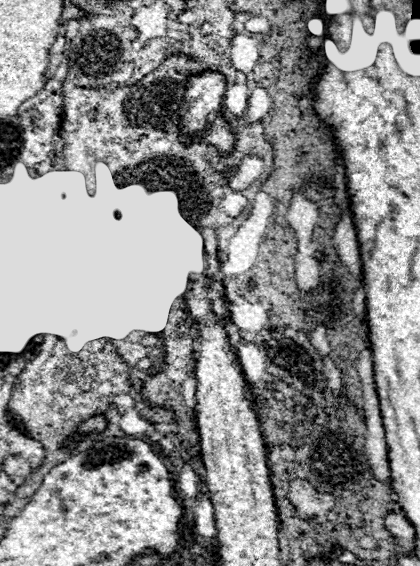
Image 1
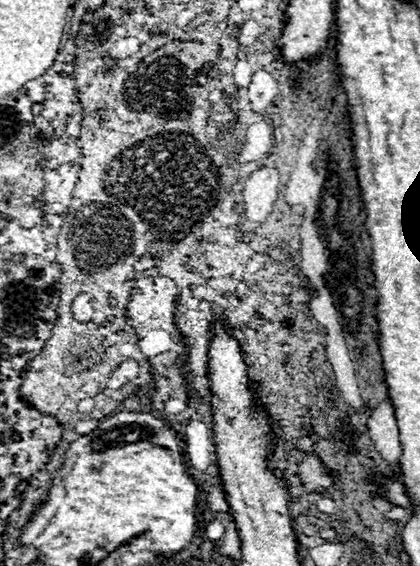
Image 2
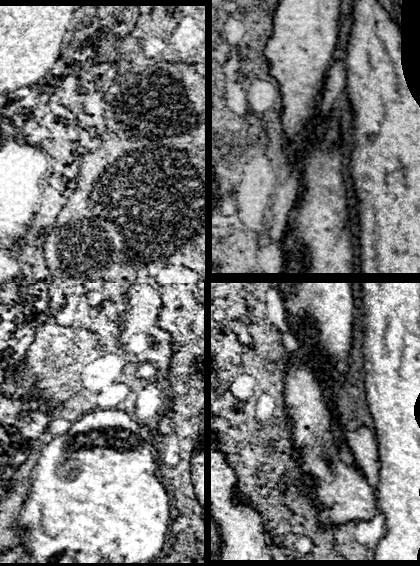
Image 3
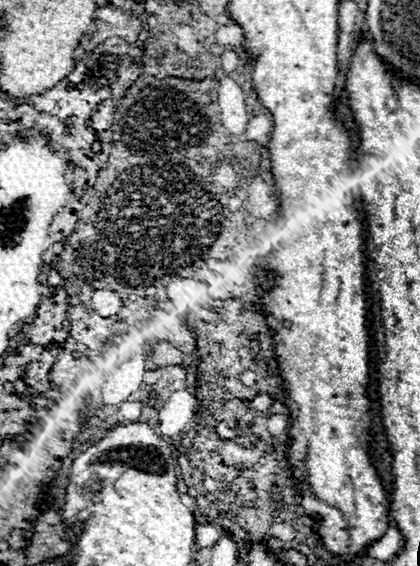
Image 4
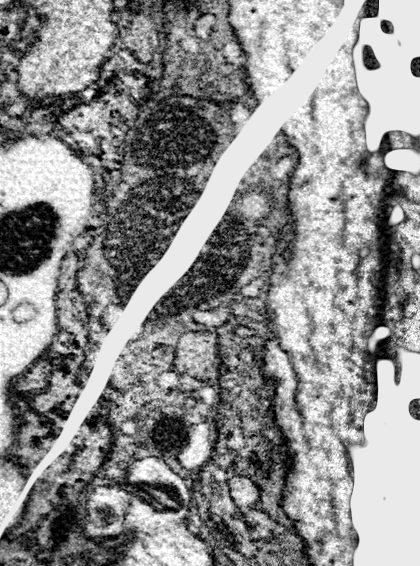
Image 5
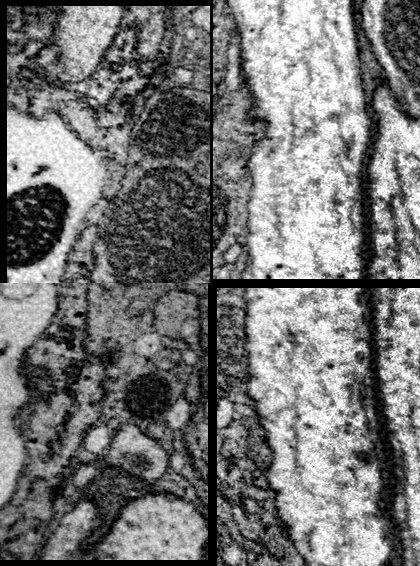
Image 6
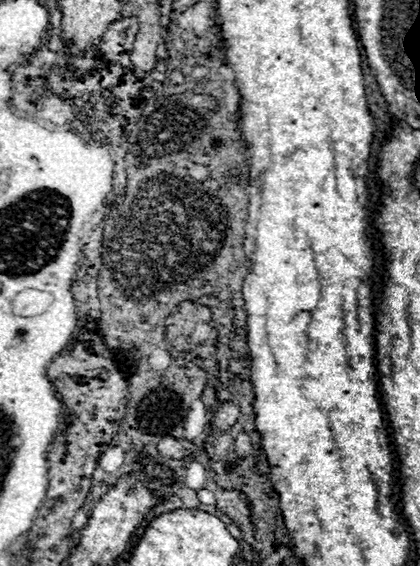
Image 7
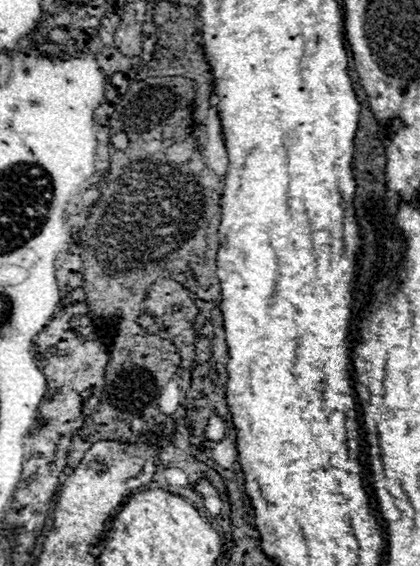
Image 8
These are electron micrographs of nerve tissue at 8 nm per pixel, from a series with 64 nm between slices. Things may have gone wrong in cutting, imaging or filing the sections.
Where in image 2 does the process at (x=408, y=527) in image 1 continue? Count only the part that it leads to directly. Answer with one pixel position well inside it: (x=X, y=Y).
(x=395, y=491)

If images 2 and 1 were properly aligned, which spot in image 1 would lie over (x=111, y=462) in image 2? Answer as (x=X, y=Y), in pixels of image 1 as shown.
(x=101, y=483)

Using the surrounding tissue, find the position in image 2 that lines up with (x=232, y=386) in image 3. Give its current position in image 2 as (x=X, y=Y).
(x=249, y=381)

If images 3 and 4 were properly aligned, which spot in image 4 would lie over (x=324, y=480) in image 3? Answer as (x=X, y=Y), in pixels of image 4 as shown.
(x=340, y=492)

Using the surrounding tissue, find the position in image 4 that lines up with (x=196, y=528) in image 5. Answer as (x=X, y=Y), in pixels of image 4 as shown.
(x=182, y=493)

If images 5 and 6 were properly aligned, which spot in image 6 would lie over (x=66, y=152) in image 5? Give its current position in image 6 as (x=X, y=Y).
(x=66, y=140)

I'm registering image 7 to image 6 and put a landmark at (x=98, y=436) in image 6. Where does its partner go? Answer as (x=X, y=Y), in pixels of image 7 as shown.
(x=112, y=452)

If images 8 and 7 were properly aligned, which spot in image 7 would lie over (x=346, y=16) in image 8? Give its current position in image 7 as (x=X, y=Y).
(x=364, y=33)

